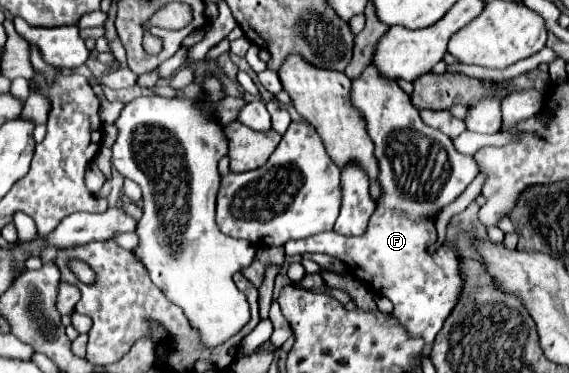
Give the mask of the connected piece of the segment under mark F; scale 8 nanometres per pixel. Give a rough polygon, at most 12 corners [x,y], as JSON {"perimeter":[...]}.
{"perimeter":[[368,66],[382,200],[362,236],[284,244],[320,252],[394,304],[432,344],[462,290],[434,220],[476,178],[474,156],[426,126]]}

